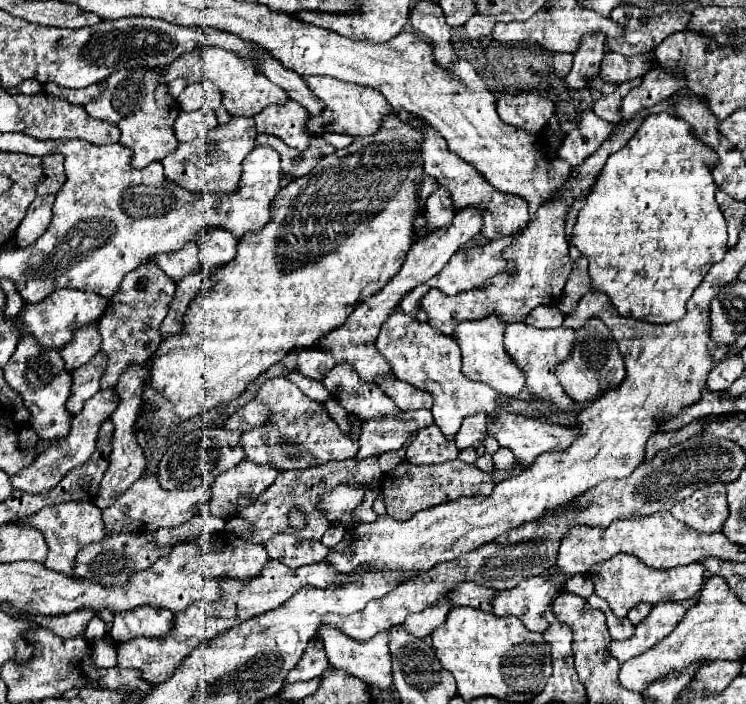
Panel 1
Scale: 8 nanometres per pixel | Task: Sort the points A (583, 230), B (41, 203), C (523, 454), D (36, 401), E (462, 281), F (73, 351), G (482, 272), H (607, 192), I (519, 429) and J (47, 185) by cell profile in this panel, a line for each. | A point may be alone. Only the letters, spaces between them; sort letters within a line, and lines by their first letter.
A H
B
C I
D
E G
F
J

